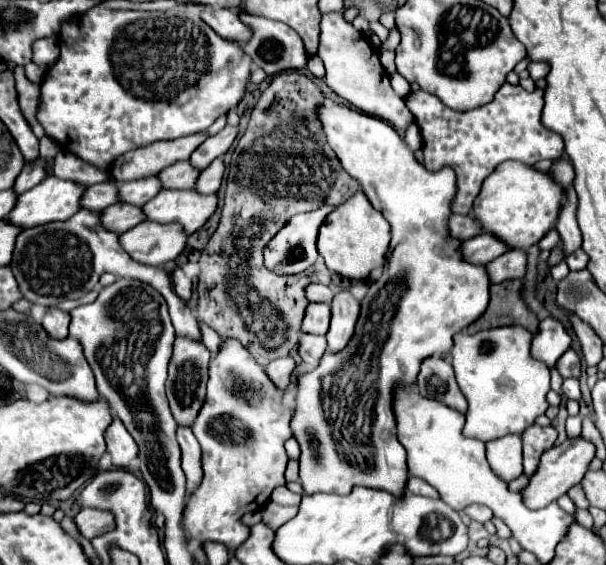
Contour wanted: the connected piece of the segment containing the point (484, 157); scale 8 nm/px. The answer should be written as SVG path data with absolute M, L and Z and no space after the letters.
M505 83L499 87L491 103L471 111L453 111L431 93L419 89L407 93L405 105L421 129L421 151L427 169L437 171L445 165L451 165L457 173L459 191L455 197L453 213L459 215L471 213L473 201L479 195L485 177L491 175L499 163L507 159L537 163L541 159L559 159L563 155L563 137L541 123L543 89L525 91L521 85Z

